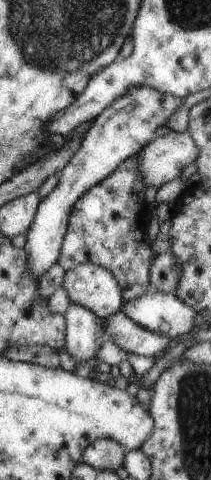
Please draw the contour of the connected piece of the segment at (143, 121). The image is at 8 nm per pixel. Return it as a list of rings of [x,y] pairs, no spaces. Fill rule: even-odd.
[[[133,85],[127,93],[119,95],[117,99],[113,99],[97,117],[92,119],[87,133],[79,144],[79,149],[67,161],[67,165],[63,169],[60,169],[58,183],[48,195],[40,199],[33,223],[31,223],[29,229],[26,231],[26,242],[23,248],[28,255],[27,269],[29,269],[29,273],[33,273],[35,277],[39,278],[53,263],[57,262],[61,249],[61,241],[63,241],[63,235],[65,235],[65,230],[67,229],[68,217],[69,213],[71,213],[73,203],[83,195],[84,191],[87,191],[93,185],[97,185],[103,177],[107,177],[121,161],[125,161],[127,157],[135,155],[147,142],[153,140],[155,138],[155,134],[153,133],[155,129],[165,124],[165,121],[169,119],[169,115],[181,105],[181,101],[183,101],[183,98],[161,93],[145,85]]]

